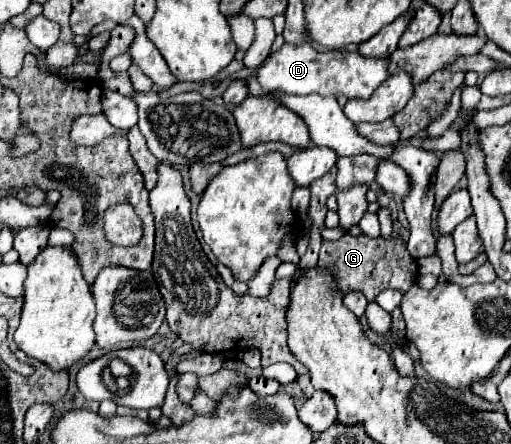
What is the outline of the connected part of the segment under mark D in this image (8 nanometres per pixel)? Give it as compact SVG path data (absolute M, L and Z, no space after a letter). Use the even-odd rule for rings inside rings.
M284 43L282 49L274 51L258 69L258 81L262 87L278 87L292 95L338 95L344 93L348 99L368 99L376 87L388 79L388 59L368 59L358 53L340 51L316 51L310 43L292 45Z

